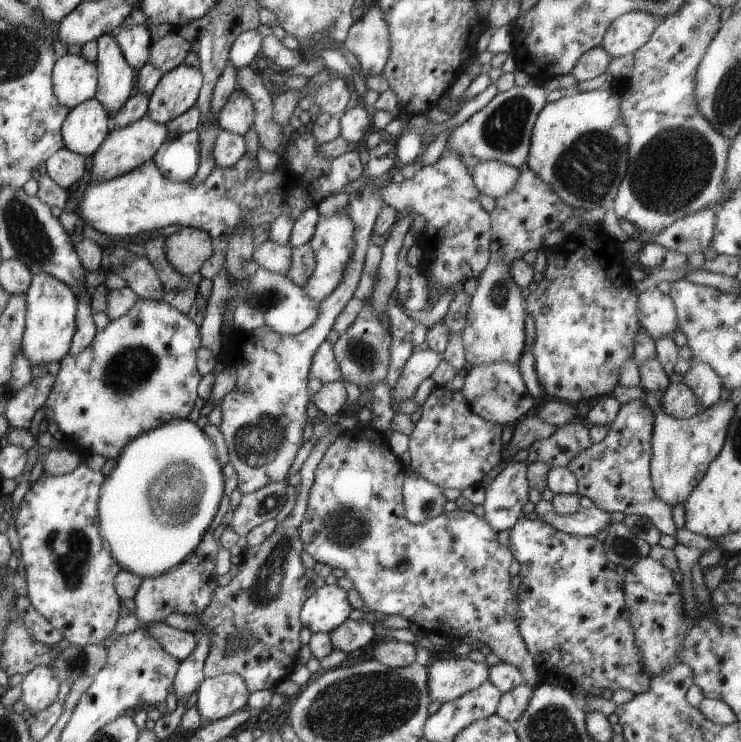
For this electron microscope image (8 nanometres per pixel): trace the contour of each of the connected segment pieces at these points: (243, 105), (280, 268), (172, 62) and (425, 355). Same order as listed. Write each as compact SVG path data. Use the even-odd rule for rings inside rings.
M237 88L218 114L217 124L219 128L245 135L252 128L254 121L254 102L248 98L248 94L243 89Z
M269 239L256 248L252 260L272 274L282 274L282 276L288 277L288 270L292 264L290 256L292 256L290 244L280 245Z
M171 30L150 45L148 63L165 73L184 64L184 60L190 50L192 50L192 46L183 37L183 34L176 30Z
M430 348L412 353L398 378L397 385L390 390L392 400L396 402L413 399L420 384L432 376L443 359L443 354Z

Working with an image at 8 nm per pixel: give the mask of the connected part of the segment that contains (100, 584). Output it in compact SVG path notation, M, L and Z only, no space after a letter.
M85 460L76 470L66 474L42 472L26 492L14 520L20 539L20 560L26 570L27 596L34 608L62 632L64 643L70 645L102 644L114 632L119 617L121 599L116 594L113 580L121 568L98 528L98 500L104 479L102 471L92 470Z

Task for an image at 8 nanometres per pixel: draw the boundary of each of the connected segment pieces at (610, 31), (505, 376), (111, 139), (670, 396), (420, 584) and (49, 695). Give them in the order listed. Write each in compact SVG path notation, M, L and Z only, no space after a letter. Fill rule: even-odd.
M644 10L624 13L608 26L601 45L612 59L632 54L650 40L661 21Z
M491 362L475 366L464 377L461 391L474 414L503 427L516 424L534 406L535 398L528 392L518 364L511 362Z
M144 115L140 120L128 126L116 126L114 130L110 131L104 142L100 144L98 150L91 155L91 177L104 182L104 180L112 180L118 178L124 173L134 170L143 162L150 160L158 152L159 146L166 140L168 128L166 124L156 124L152 122L147 115Z
M683 382L670 383L660 400L660 408L664 414L680 419L690 418L702 410L696 394Z
M361 425L342 431L326 449L315 472L300 525L304 553L317 562L342 568L360 594L365 609L383 616L402 616L421 631L439 634L449 641L474 638L484 642L502 662L513 664L522 672L524 684L540 686L542 675L518 630L520 587L512 586L508 571L514 560L511 550L498 542L498 533L479 511L458 508L447 514L442 512L425 523L411 523L405 517L402 494L405 468L381 432Z
M49 665L35 666L24 675L24 680L19 685L22 696L17 707L20 711L28 710L32 714L30 719L26 719L29 724L38 712L48 708L56 700L60 690L60 682Z

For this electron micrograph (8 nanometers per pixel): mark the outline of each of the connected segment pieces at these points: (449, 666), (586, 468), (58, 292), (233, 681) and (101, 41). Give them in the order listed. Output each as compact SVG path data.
M466 657L448 658L433 662L428 669L428 688L432 701L450 702L478 688L488 681L490 667L486 662L478 663Z
M633 400L621 405L606 437L572 458L568 468L577 478L580 497L587 496L594 506L606 512L646 516L662 534L675 537L677 528L672 521L672 506L660 500L652 488L650 461L653 430L654 413L645 402Z
M33 274L26 290L26 326L21 349L30 366L60 362L70 350L76 332L77 294L65 282L48 274Z
M224 673L205 678L198 687L196 708L202 721L220 720L242 710L248 701L248 688L242 677L236 673Z
M104 34L96 39L98 44L95 60L98 72L98 90L94 98L106 106L109 116L116 116L136 90L135 70L122 56L122 50L112 34Z

